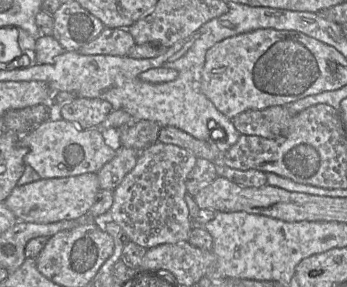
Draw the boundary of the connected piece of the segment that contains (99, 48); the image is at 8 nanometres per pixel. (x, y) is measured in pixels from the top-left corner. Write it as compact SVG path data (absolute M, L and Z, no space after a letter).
M106 28L78 52L84 55L127 56L135 41L126 28Z

